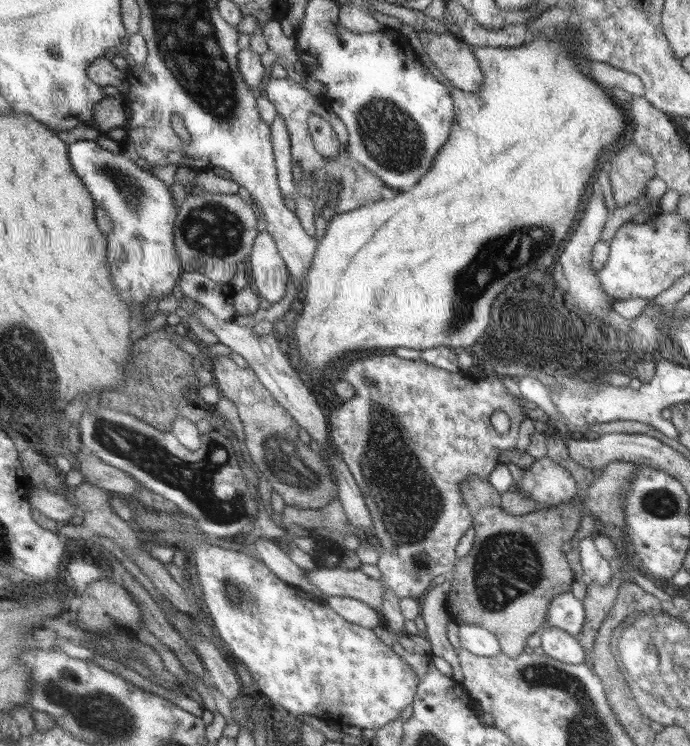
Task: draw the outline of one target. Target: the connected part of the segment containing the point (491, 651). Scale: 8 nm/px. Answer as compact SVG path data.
M459 625L459 636L462 647L476 656L493 657L502 652L502 645L495 633L480 625Z

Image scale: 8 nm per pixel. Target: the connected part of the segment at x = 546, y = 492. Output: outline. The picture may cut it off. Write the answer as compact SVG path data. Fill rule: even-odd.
M548 457L535 460L521 480L514 480L513 490L534 499L538 505L554 506L569 502L578 490L571 473Z

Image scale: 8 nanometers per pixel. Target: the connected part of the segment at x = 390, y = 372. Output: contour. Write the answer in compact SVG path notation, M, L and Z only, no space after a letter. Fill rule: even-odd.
M389 354L383 356L370 355L365 358L358 358L357 360L351 360L351 363L346 366L346 370L342 370L341 380L346 380L351 386L356 389L356 396L350 398L344 404L343 410L330 412L329 420L329 437L331 443L335 446L335 449L339 452L346 461L348 469L353 474L357 485L360 487L366 506L370 512L370 518L372 518L372 530L373 540L377 543L378 547L382 550L379 553L377 567L382 573L382 580L374 580L366 576L360 569L348 570L344 568L326 568L317 566L316 569L306 570L304 574L306 578L320 588L319 590L326 595L330 596L344 596L345 598L354 598L354 600L360 600L364 604L368 604L373 609L378 609L382 606L383 594L385 590L392 590L399 599L414 598L418 599L418 596L422 596L428 586L432 582L418 582L418 580L432 580L440 574L448 574L452 572L452 568L456 566L456 546L458 546L458 540L462 538L462 534L468 530L470 526L470 514L468 514L468 504L463 498L463 482L464 479L470 475L478 475L480 477L486 477L490 475L490 472L499 465L499 457L502 452L506 450L513 450L516 448L516 440L518 440L518 428L520 428L520 422L526 420L526 414L524 414L524 408L520 406L518 400L513 400L512 394L505 388L504 384L500 381L500 377L497 378L473 378L468 374L460 370L460 372L452 373L447 372L442 368L436 368L430 364L424 363L423 361L406 360L396 356L395 354ZM496 410L503 410L508 414L510 418L510 430L508 434L503 436L498 434L492 424L490 423L490 416Z

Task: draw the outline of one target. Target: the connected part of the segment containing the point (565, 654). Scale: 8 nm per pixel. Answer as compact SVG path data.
M554 626L544 628L540 636L542 650L546 655L565 663L584 663L586 652L577 637L560 630L560 628L554 628Z

